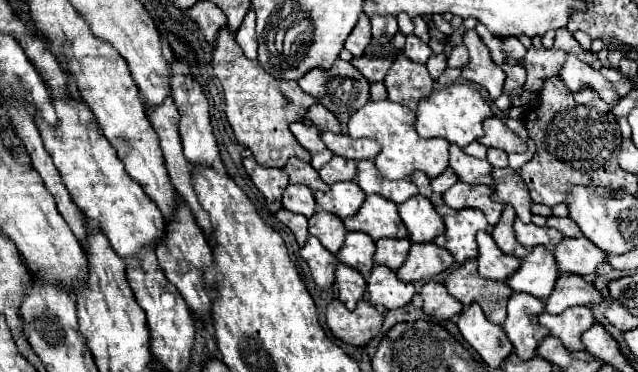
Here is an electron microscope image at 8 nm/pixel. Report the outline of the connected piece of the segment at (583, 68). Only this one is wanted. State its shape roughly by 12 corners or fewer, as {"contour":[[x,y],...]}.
{"contour":[[569,57],[559,75],[569,91],[595,89],[605,103],[619,95],[591,65]]}

